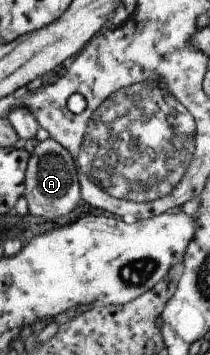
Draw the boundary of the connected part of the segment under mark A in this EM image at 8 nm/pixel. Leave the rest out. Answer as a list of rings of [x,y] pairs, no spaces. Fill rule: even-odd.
[[[48,140],[30,144],[30,156],[25,172],[25,193],[29,214],[35,217],[56,219],[67,215],[75,216],[83,210],[81,188],[78,183],[76,158],[57,140]]]

